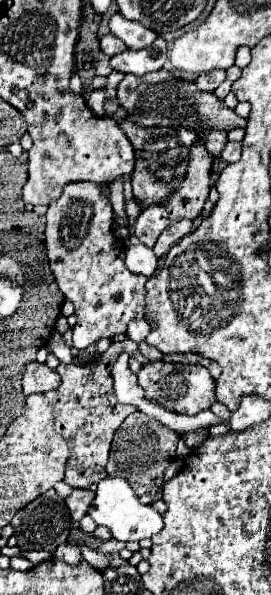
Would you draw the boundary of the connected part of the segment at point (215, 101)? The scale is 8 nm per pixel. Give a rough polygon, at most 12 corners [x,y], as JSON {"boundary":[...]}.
{"boundary":[[125,75],[117,99],[139,127],[197,135],[247,119],[195,81]]}

